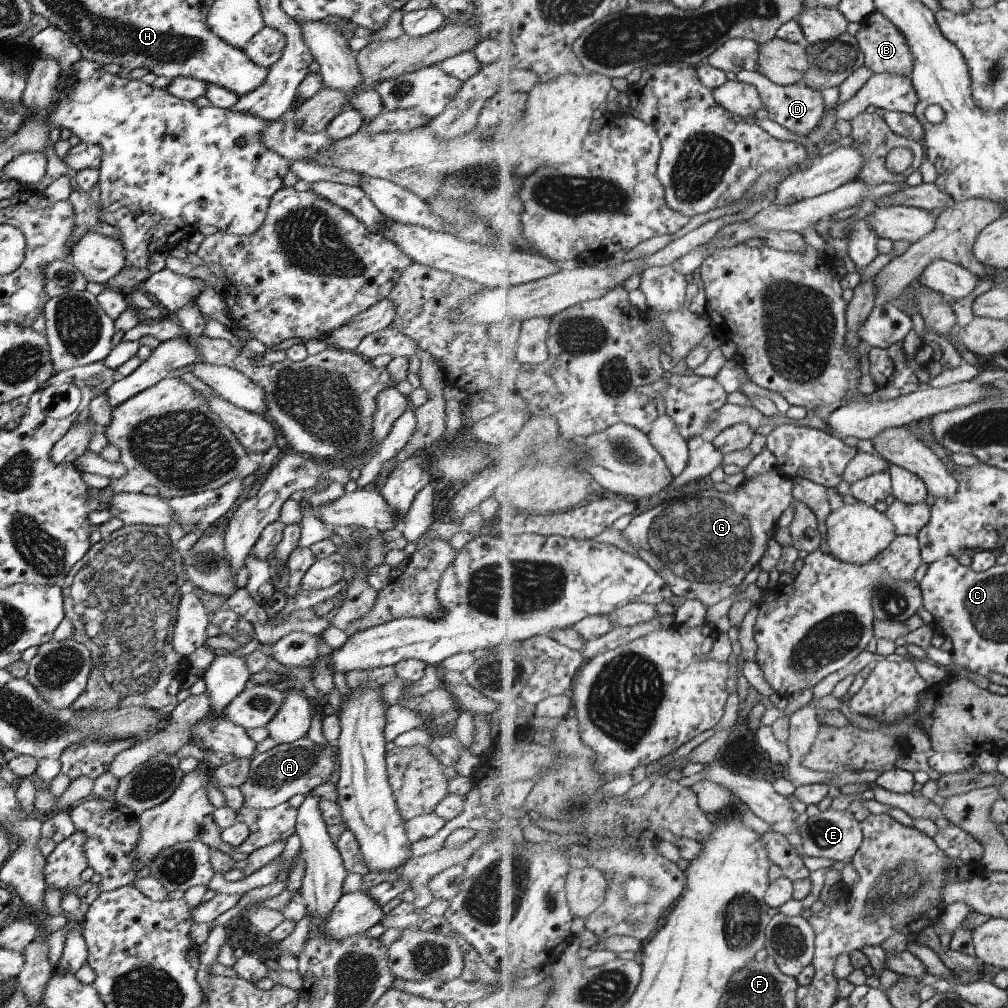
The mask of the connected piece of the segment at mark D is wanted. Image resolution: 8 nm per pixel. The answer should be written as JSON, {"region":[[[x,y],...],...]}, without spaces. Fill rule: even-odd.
{"region":[[[741,70],[732,75],[737,80],[748,82],[759,89],[764,108],[768,112],[768,118],[777,122],[782,127],[795,133],[799,139],[807,138],[807,134],[819,126],[819,122],[827,112],[825,100],[821,91],[813,90],[803,84],[803,82],[793,83],[790,85],[780,85],[769,80],[759,70]]]}

